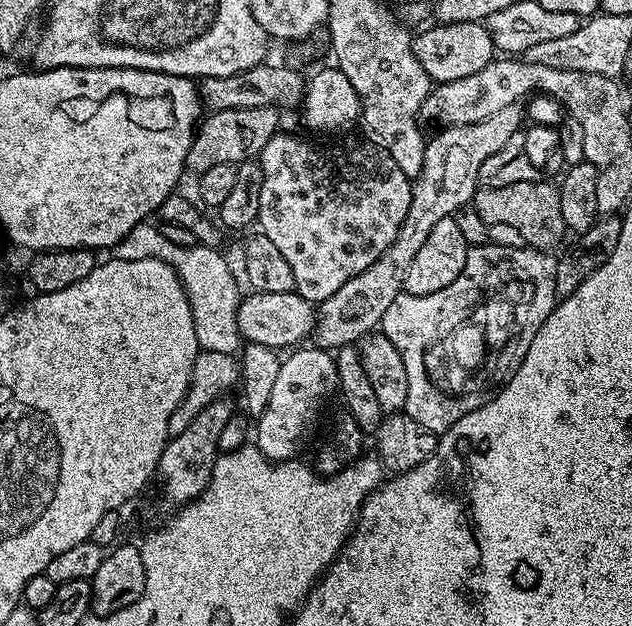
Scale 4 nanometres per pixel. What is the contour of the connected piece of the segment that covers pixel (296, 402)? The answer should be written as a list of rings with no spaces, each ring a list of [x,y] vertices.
[[[296,348],[278,368],[278,377],[270,392],[270,404],[254,422],[254,445],[272,462],[291,462],[304,446],[312,425],[320,418],[324,401],[338,390],[336,359],[329,351],[319,348]]]

